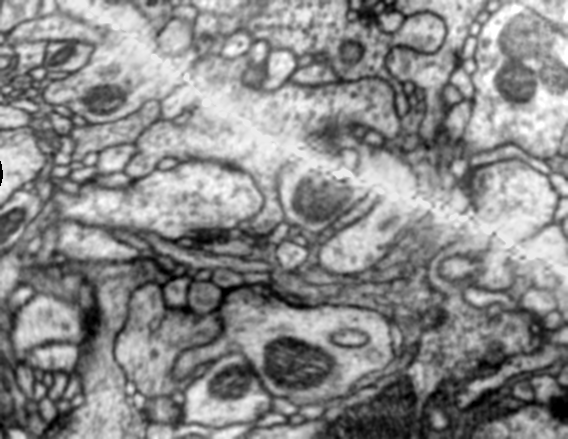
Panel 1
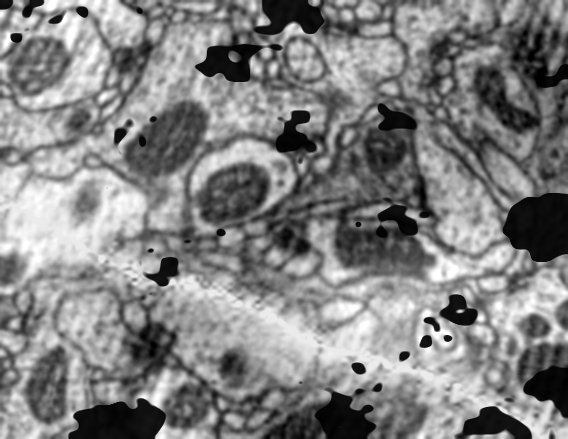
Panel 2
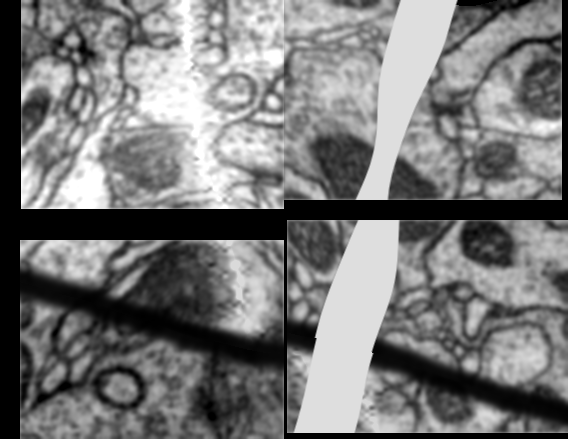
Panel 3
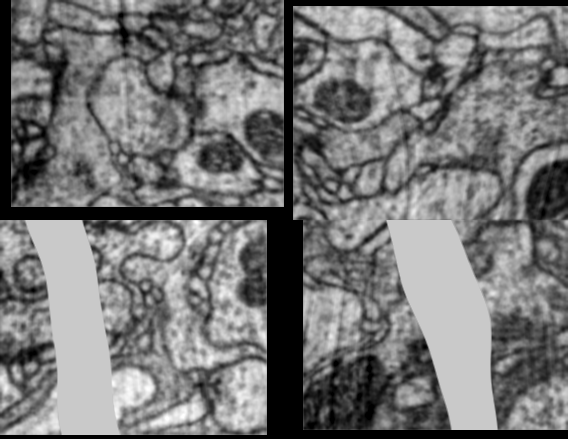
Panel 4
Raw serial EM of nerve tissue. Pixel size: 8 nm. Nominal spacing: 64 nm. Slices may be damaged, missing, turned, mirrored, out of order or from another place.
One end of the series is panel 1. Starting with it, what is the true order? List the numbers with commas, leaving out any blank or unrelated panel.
1, 4, 2, 3

